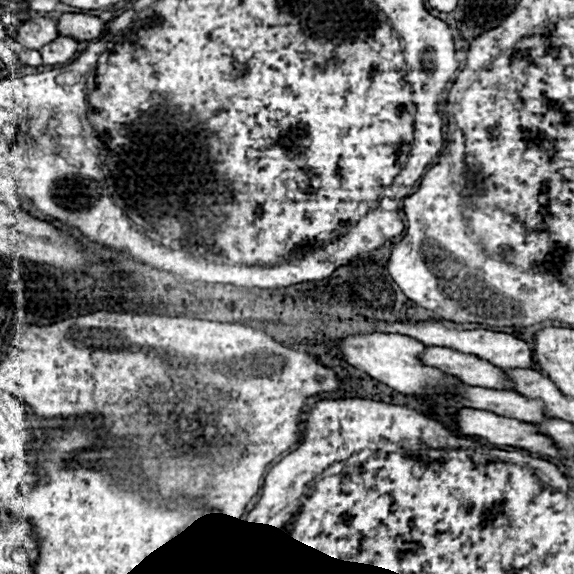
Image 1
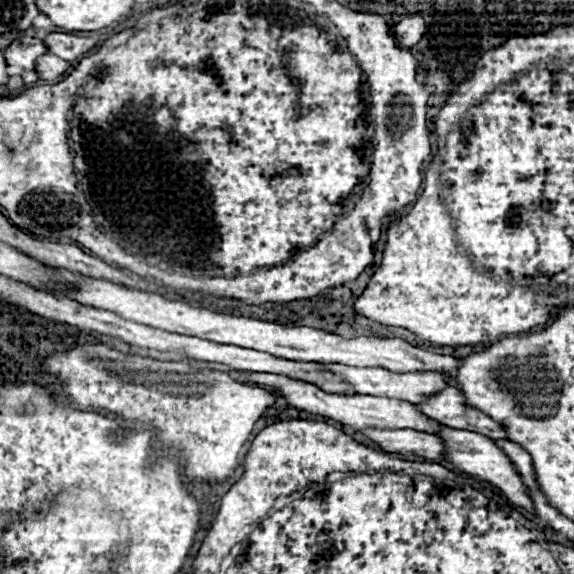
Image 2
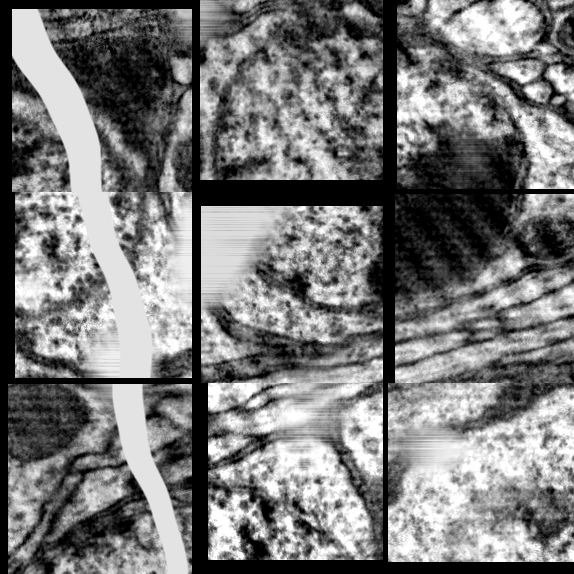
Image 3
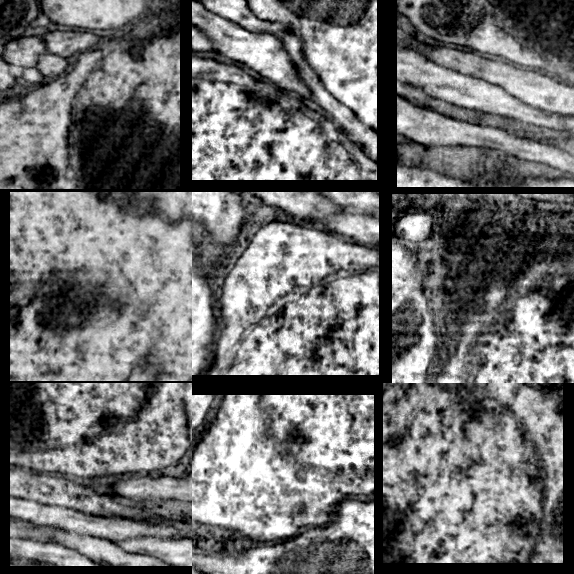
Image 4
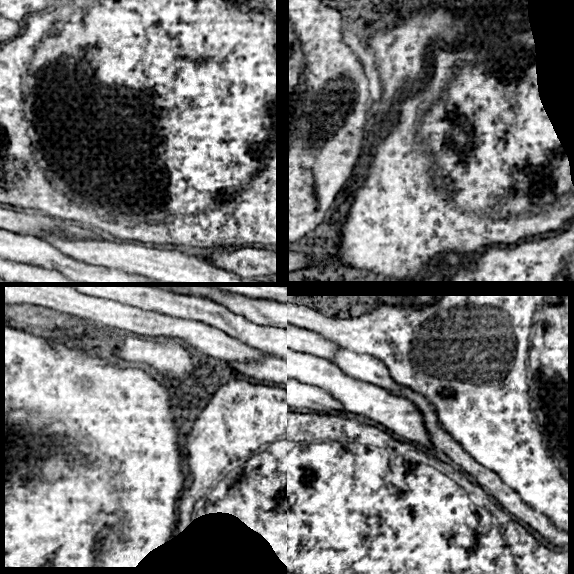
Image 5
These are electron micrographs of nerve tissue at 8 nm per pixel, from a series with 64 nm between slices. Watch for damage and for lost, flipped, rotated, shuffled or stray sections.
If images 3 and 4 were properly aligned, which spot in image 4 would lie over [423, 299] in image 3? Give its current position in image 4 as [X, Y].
[572, 74]

